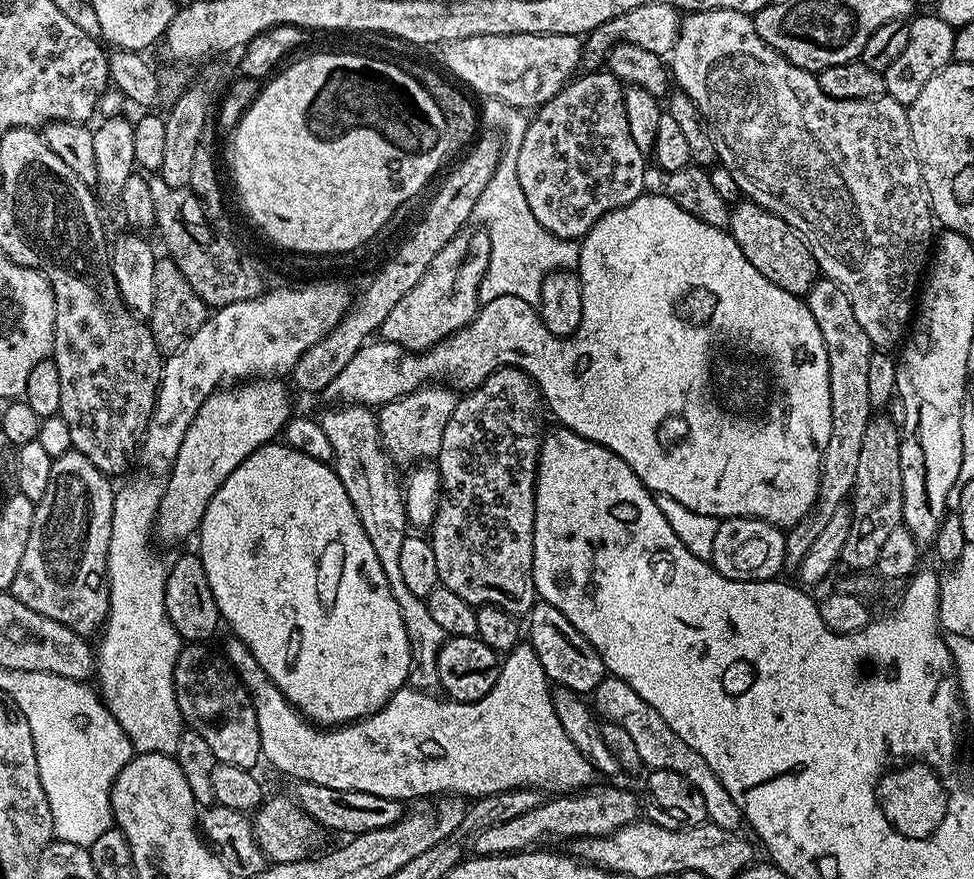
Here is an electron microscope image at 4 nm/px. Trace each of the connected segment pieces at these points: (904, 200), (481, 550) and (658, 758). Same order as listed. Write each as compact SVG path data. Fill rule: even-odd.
M708 10L687 13L680 21L679 36L670 51L671 58L671 75L674 77L675 83L676 80L680 83L677 85L688 95L696 111L700 113L711 135L712 145L716 148L716 159L724 171L731 174L734 182L740 187L741 193L751 203L759 204L767 212L772 212L778 218L782 218L793 232L802 237L813 258L816 259L819 271L827 279L833 280L848 295L854 318L866 334L873 349L892 350L892 347L895 349L901 343L902 337L909 327L910 317L914 312L914 297L918 292L918 281L921 279L922 269L929 259L930 249L934 244L932 206L929 204L928 194L924 190L924 181L920 179L920 163L916 160L916 151L912 149L912 135L908 129L908 113L905 105L894 102L894 98L890 98L887 94L874 96L870 100L830 98L822 91L820 81L813 73L791 64L785 56L775 52L756 33L753 17L747 12Z
M510 367L498 369L494 374L490 374L490 378L486 378L476 388L457 399L454 414L450 414L450 422L446 422L446 430L442 434L438 471L442 481L443 496L439 501L434 523L431 525L432 533L430 533L434 559L438 562L438 574L443 587L454 590L454 594L458 594L458 598L462 598L467 604L498 606L517 618L527 617L532 607L538 603L532 577L532 527L536 517L536 467L540 461L542 443L542 431L540 432L540 424L536 421L535 416L536 400L538 401L538 389L532 377L527 372L523 372L521 368Z
M610 674L597 686L594 699L596 699L595 711L601 717L604 715L605 721L622 726L622 730L630 734L630 739L634 741L645 769L674 770L682 774L682 778L686 778L686 782L690 782L690 786L694 786L694 790L702 794L702 802L706 802L708 820L711 823L722 826L722 830L741 831L742 817L734 798L730 798L726 786L722 786L714 770L706 766L706 758L702 758L702 754L694 754L694 750L690 750L690 746L686 746L686 742L682 742L682 738L678 738L678 734L670 730L670 726L666 726L662 714L658 714L658 710L654 710L654 706L650 706L646 698L639 696L624 680L619 680L617 676Z

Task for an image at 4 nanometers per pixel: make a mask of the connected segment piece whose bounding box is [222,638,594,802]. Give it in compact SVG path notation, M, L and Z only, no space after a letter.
M228 638L222 647L222 655L236 675L239 676L248 694L252 698L252 703L256 705L256 715L262 721L262 735L260 738L260 751L265 761L269 760L278 771L284 776L293 776L296 782L306 784L317 784L318 786L326 786L333 790L340 791L362 791L366 794L376 794L379 797L401 800L403 802L419 802L425 798L431 798L441 794L451 794L454 796L463 796L465 798L479 798L489 796L495 792L502 790L510 790L511 788L535 788L543 790L548 794L572 794L577 790L583 790L593 783L594 769L591 761L579 752L574 742L567 737L566 730L562 728L562 723L555 714L552 705L552 688L548 675L544 672L542 662L536 656L536 651L532 648L531 643L521 642L516 645L513 652L507 653L503 657L500 666L500 677L498 682L490 690L490 694L486 694L482 699L475 700L473 704L458 704L455 700L441 698L439 695L433 694L428 690L421 690L411 686L400 688L394 693L390 699L380 708L374 715L365 716L363 720L358 720L343 726L336 726L329 730L324 726L317 726L311 723L305 716L297 710L294 705L284 697L282 690L278 690L278 686L274 686L274 682L266 674L266 670L262 670L262 666L258 666L258 658L254 658L254 654L250 654L250 650L243 644L241 640Z

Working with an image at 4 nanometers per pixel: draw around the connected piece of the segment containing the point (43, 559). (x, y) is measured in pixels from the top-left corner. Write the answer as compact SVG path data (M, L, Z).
M78 451L55 457L50 470L50 486L46 494L35 501L34 526L22 553L22 566L14 577L10 593L30 610L55 622L64 623L85 638L99 633L108 619L108 547L112 525L113 481Z

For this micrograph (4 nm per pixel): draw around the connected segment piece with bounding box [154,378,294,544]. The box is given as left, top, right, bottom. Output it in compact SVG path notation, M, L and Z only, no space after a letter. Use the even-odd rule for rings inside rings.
M252 378L235 386L221 387L202 402L167 473L154 525L154 536L159 543L161 540L164 544L176 544L191 532L193 535L206 514L208 500L228 475L238 470L254 450L273 443L283 433L294 410L288 405L288 392L280 382L276 378Z

